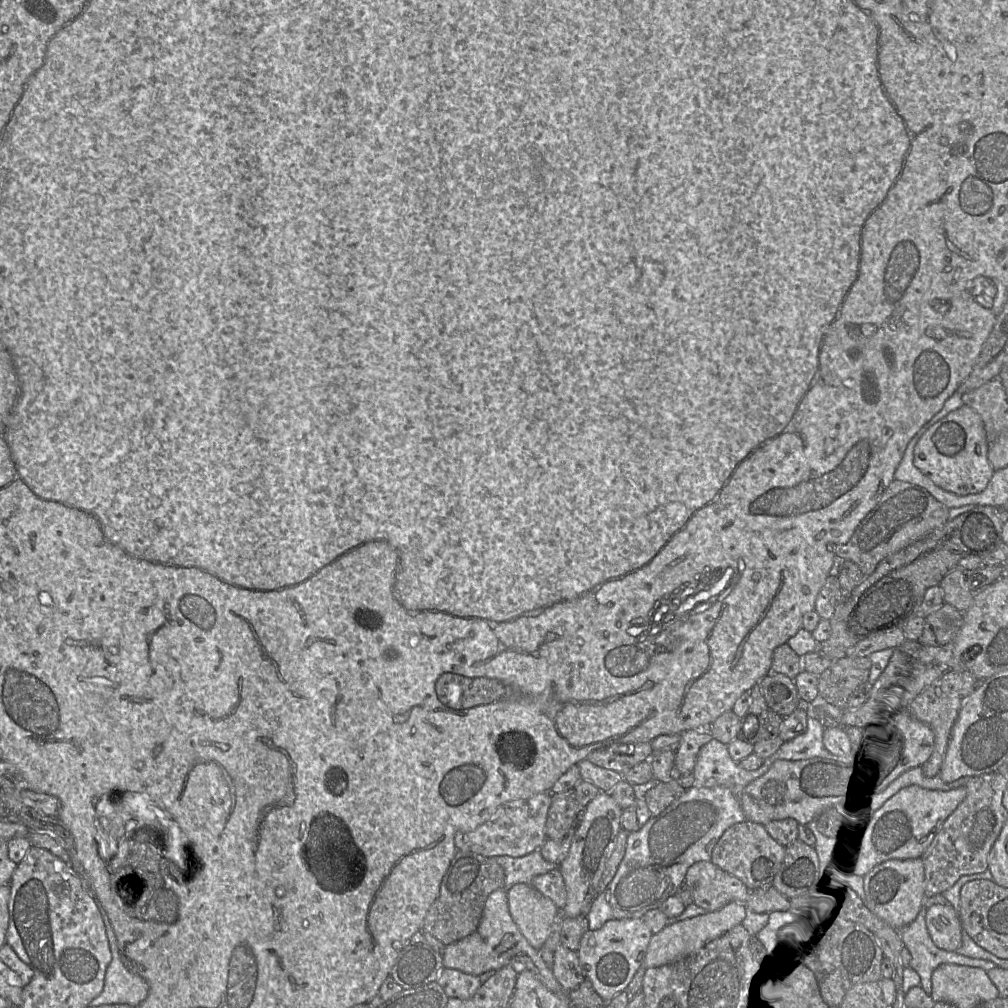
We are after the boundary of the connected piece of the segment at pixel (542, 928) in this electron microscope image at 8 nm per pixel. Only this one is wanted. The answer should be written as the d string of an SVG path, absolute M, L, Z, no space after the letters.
M515 884L507 893L509 910L514 922L528 942L540 950L561 911L550 898L531 884Z

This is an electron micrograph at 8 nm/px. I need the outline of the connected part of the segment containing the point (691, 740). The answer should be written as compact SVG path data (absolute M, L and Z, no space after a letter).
M688 730L680 735L680 744L675 751L675 775L691 774L700 749L713 737L708 730Z

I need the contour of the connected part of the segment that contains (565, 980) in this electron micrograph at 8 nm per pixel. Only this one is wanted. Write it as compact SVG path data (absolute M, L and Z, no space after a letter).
M560 944L554 952L551 969L565 991L577 989L586 979L576 951Z

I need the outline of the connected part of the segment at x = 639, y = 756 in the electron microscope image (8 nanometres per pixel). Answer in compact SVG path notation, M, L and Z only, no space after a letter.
M650 742L612 744L592 751L587 759L599 767L623 774L634 765L649 761L652 751Z

